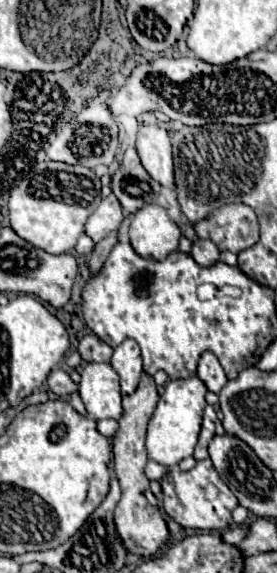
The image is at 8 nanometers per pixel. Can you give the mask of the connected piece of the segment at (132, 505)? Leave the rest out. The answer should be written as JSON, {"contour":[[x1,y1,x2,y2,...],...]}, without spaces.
{"contour":[[142,373,142,379,134,391,134,395,122,397,124,405,124,415,120,417,120,429,114,437,114,463,116,463,116,475,122,487,122,499,118,501,118,507,114,511,114,521,120,537,124,539,124,545,128,547,130,553,142,555,142,557,152,557,156,555,168,541,170,531,166,521,160,515,160,509,152,503,156,497,152,495,148,487,148,477,144,475,146,467,146,449,144,449,144,439,146,439,146,425,156,409,158,403,158,391,156,383,150,375]]}

